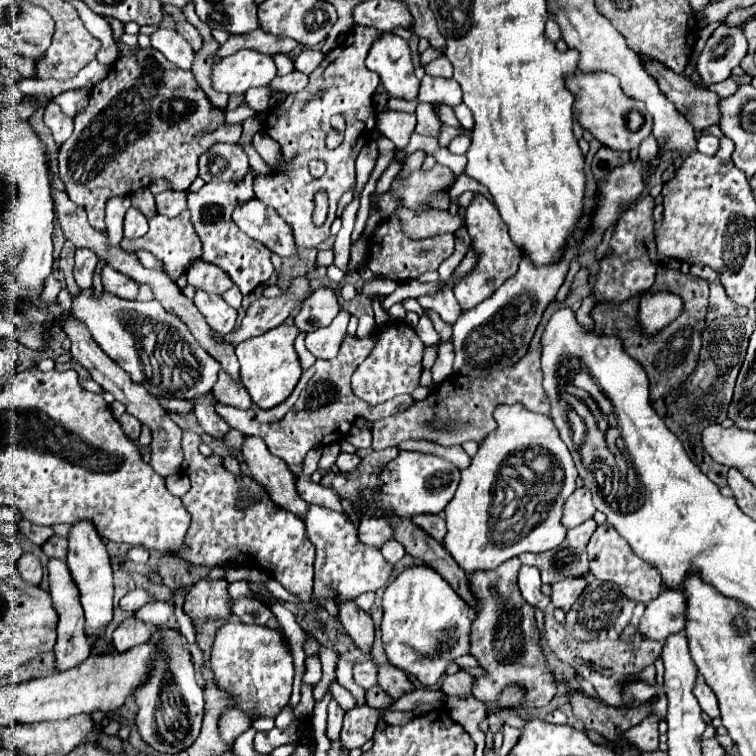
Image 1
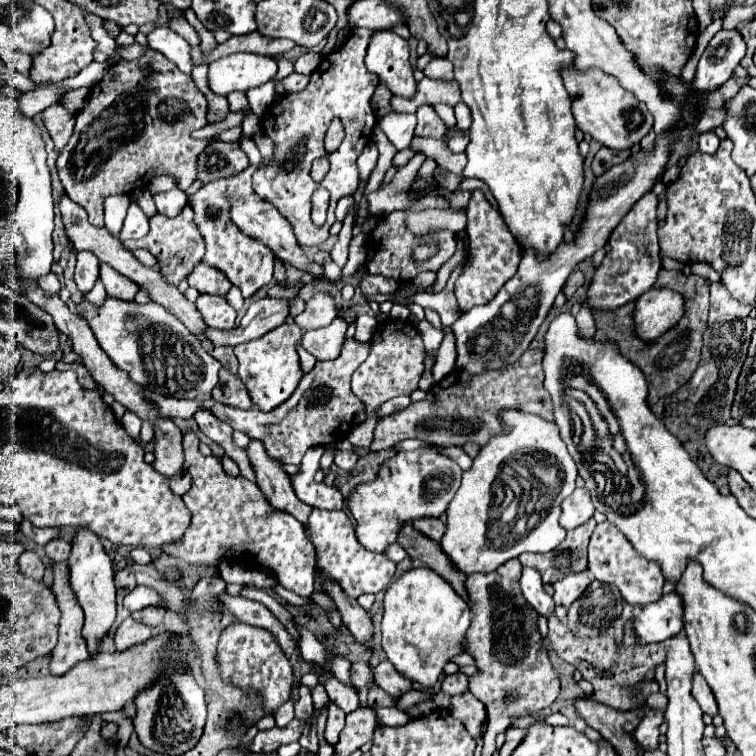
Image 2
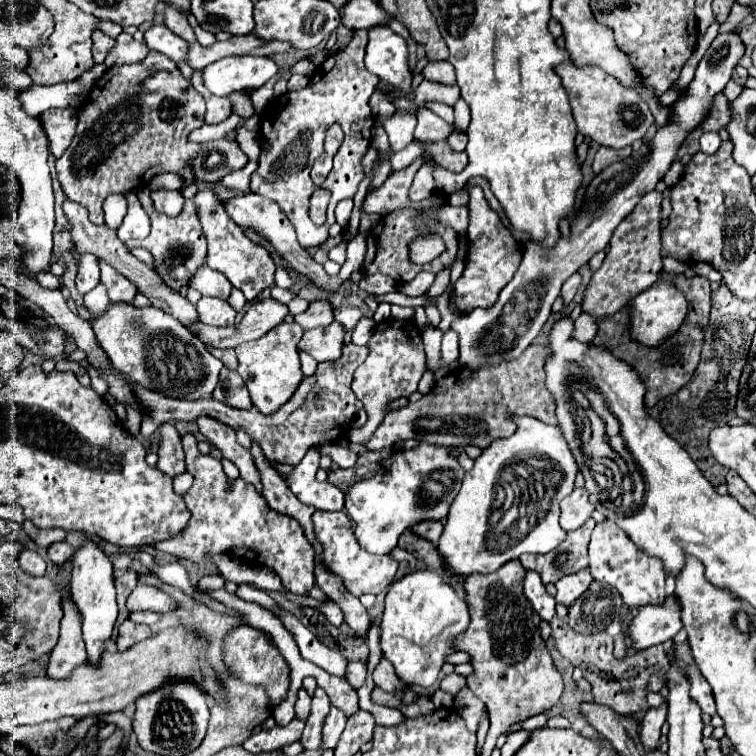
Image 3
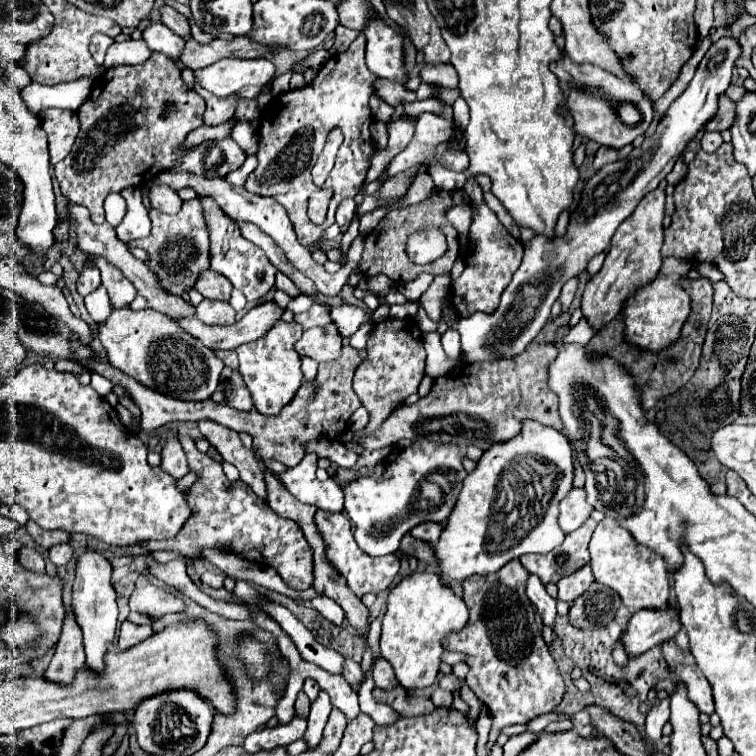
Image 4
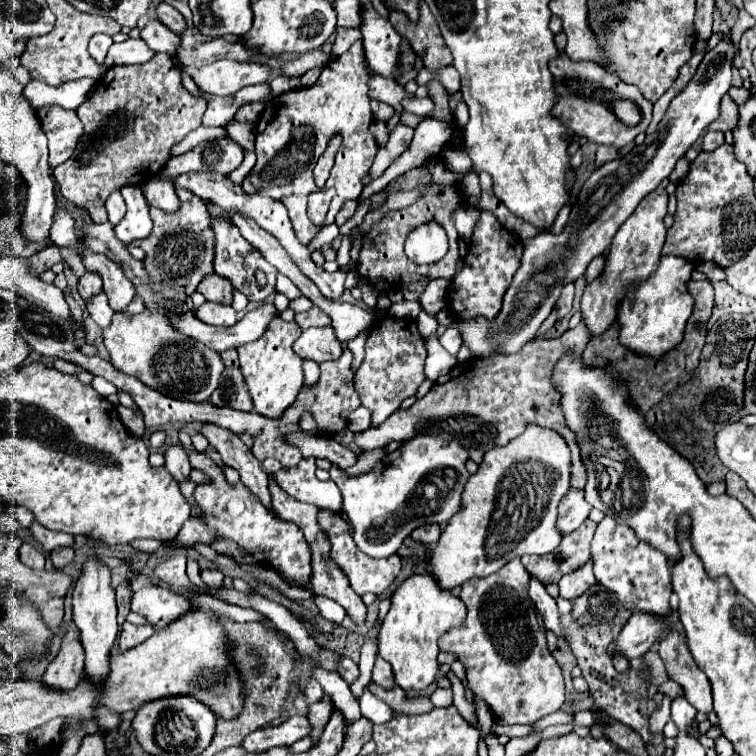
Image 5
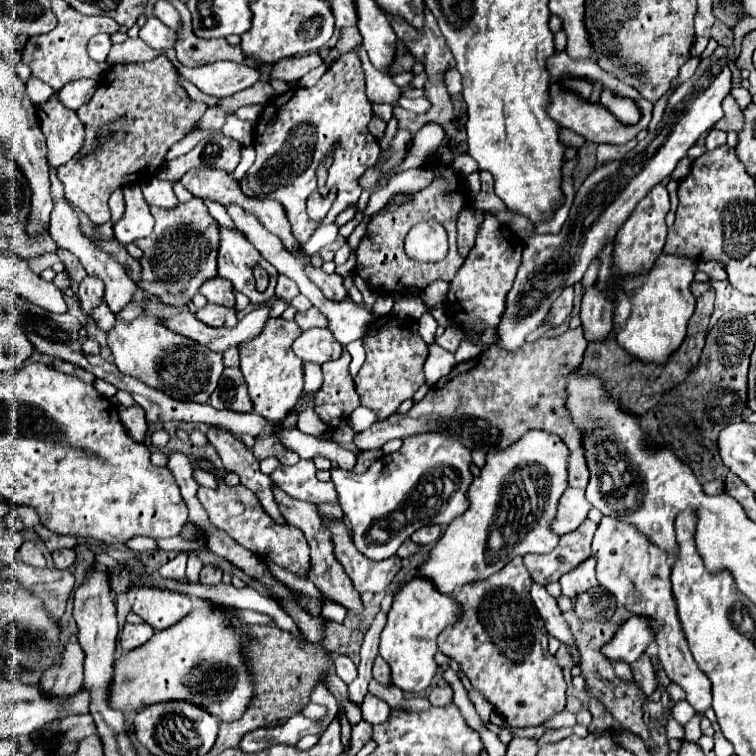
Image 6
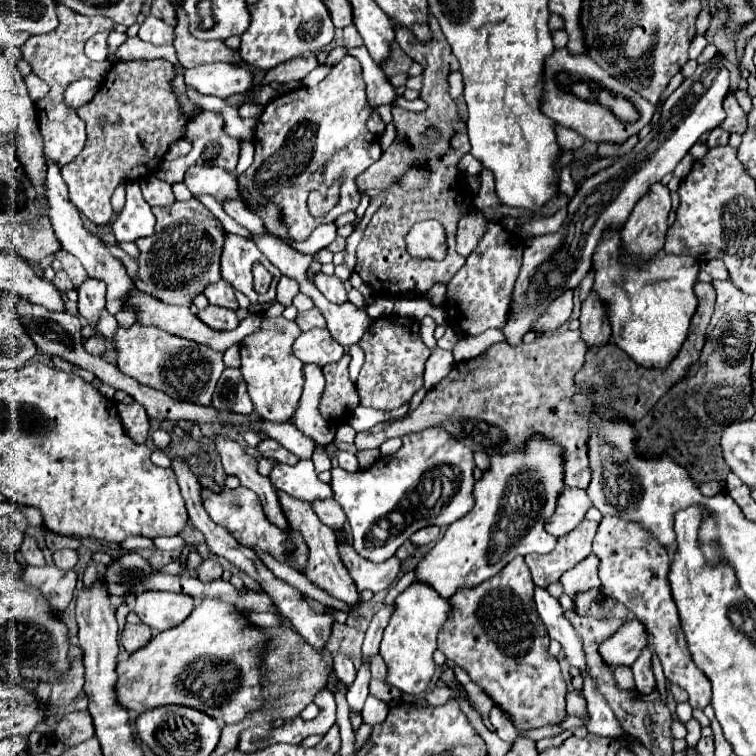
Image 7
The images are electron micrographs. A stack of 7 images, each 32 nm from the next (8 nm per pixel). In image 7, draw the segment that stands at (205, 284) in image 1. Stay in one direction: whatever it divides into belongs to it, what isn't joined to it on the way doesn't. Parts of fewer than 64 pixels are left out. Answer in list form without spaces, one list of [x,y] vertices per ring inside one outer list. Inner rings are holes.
[[[218,280],[214,284],[208,284],[202,294],[208,298],[210,304],[238,310],[238,304],[236,304],[236,298],[234,298],[234,288],[226,280]]]

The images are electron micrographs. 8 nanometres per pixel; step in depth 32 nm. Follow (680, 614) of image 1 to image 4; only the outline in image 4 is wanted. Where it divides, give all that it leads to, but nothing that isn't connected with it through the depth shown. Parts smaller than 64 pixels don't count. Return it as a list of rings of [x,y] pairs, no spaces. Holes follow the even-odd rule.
[[[672,604],[666,608],[646,608],[630,618],[626,630],[622,632],[622,642],[628,654],[638,656],[652,646],[674,638],[680,628],[678,608]]]

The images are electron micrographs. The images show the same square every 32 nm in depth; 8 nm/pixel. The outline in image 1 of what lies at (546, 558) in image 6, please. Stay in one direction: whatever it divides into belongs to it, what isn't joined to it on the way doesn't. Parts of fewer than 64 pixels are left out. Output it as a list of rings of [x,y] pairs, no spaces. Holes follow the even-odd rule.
[[[586,520],[584,524],[568,530],[568,536],[560,544],[560,548],[552,548],[544,554],[520,554],[518,558],[522,560],[522,564],[536,566],[542,574],[544,584],[554,584],[556,580],[568,576],[586,576],[590,572],[586,544],[596,526],[598,524],[594,520]]]

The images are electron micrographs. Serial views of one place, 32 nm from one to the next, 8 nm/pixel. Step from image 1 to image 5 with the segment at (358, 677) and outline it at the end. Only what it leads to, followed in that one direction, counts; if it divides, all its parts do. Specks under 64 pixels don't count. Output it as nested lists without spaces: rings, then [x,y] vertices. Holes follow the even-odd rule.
[[[342,658],[342,660],[340,660],[338,674],[340,674],[348,684],[352,684],[354,680],[358,680],[360,670],[358,670],[358,664],[356,664],[356,662],[352,662],[350,658]]]

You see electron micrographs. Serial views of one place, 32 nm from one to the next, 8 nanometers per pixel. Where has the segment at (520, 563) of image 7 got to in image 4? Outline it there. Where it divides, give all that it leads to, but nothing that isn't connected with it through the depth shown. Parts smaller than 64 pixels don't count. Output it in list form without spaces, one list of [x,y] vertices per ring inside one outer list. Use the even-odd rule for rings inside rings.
[[[520,560],[508,562],[492,576],[470,576],[464,580],[464,602],[470,610],[470,620],[464,630],[448,636],[444,646],[452,652],[466,654],[470,672],[466,684],[488,706],[492,730],[488,734],[486,752],[496,744],[502,728],[526,724],[528,720],[552,712],[564,694],[562,674],[550,656],[542,638],[542,620],[536,616],[532,602],[524,594],[528,570]]]

